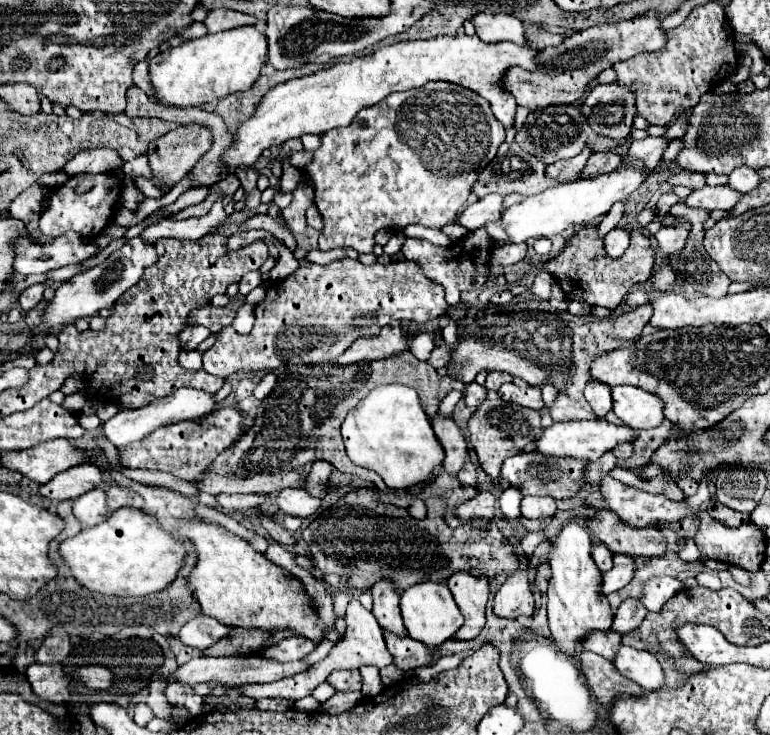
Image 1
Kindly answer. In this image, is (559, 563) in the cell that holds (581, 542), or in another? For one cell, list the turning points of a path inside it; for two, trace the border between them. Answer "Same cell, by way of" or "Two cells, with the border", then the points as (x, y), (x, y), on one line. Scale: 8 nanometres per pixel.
Same cell, by way of (568, 554)

